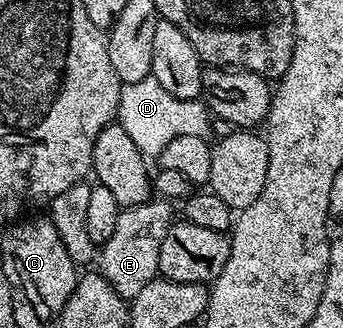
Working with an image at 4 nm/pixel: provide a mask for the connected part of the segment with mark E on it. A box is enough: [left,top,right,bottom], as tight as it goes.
[99,198,174,302]

